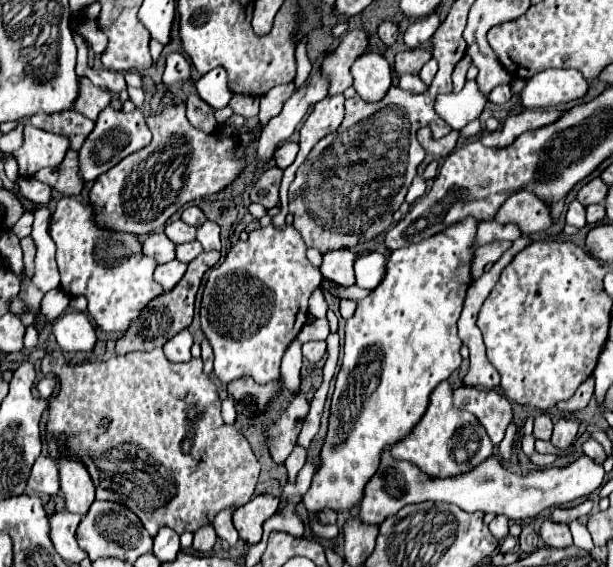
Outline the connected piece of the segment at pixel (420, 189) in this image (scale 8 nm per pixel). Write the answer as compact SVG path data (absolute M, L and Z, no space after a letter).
M416 177L416 179L412 181L412 185L410 185L410 189L408 189L406 203L412 205L416 199L420 199L420 197L424 195L424 191L426 191L426 181L424 181L422 177Z

